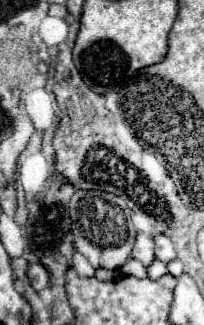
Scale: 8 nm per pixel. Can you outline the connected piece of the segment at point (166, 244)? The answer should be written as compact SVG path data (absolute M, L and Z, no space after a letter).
M158 235L154 239L154 243L156 243L156 259L160 259L162 263L170 263L170 261L176 259L174 245L172 245L172 241L166 235Z

